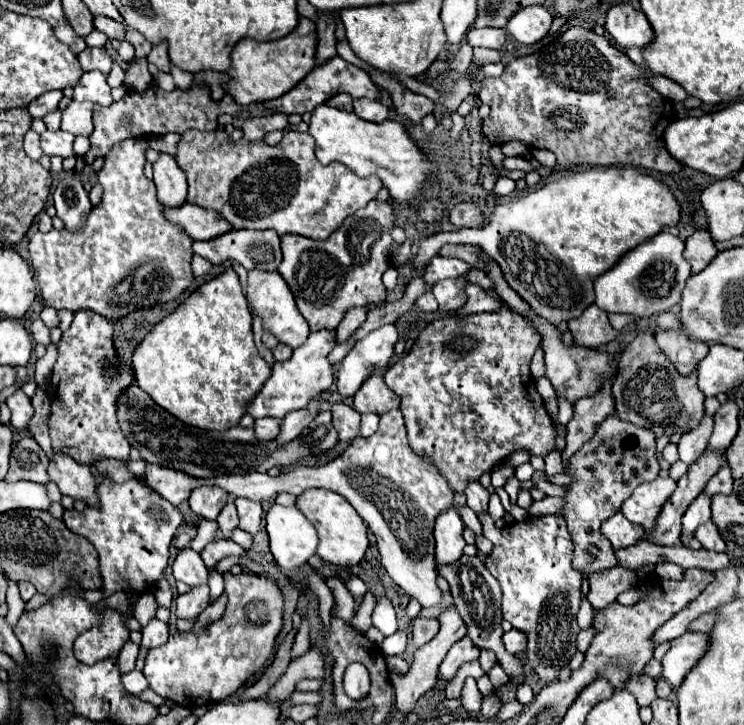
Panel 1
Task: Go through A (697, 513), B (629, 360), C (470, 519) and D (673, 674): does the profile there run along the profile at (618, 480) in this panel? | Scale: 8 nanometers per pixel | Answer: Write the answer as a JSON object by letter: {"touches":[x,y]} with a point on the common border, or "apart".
{"A":"apart","B":{"touches":[635,425]},"C":"apart","D":"apart"}

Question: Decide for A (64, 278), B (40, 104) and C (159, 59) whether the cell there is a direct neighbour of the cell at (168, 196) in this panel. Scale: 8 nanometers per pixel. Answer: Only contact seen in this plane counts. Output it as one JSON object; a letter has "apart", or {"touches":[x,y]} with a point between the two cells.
{"A":{"touches":[156,192]},"B":"apart","C":"apart"}

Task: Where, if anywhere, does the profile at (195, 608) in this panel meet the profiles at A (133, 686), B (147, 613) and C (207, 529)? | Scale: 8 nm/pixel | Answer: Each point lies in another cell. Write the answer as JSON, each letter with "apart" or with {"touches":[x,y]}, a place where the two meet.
{"A":"apart","B":"apart","C":"apart"}

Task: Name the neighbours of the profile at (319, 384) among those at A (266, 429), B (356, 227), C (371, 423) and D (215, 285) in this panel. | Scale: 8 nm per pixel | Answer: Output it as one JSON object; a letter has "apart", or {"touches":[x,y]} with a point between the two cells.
{"A":{"touches":[269,416]},"B":{"touches":[323,329]},"C":"apart","D":{"touches":[254,396]}}

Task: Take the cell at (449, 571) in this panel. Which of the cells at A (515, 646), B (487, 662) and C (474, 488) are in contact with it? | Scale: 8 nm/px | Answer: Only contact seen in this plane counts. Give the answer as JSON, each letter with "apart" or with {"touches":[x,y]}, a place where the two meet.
{"A":{"touches":[505,647]},"B":{"touches":[493,651]},"C":"apart"}

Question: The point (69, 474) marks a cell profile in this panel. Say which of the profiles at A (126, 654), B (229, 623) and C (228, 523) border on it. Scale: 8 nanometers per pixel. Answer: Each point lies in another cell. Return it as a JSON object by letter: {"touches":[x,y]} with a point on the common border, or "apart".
{"A":"apart","B":"apart","C":"apart"}

